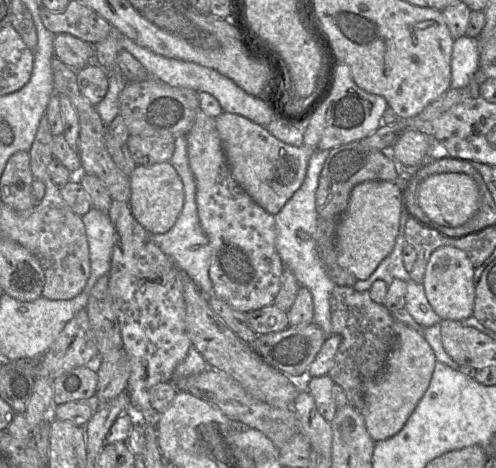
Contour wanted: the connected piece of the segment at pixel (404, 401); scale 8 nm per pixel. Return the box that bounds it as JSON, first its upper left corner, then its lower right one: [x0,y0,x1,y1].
[361,320,437,442]

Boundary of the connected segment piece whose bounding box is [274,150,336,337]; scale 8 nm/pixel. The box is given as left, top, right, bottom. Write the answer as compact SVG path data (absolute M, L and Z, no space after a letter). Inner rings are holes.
M330 150L316 151L310 158L305 179L300 188L286 202L284 207L274 215L276 223L276 248L283 262L284 268L290 269L297 278L300 286L309 289L314 304L313 322L317 324L327 336L333 333L331 325L330 298L336 284L330 279L326 268L319 256L316 244L316 231L318 214L316 210L316 190L319 183L321 170ZM303 230L310 234L311 238L302 240L298 237L298 231Z

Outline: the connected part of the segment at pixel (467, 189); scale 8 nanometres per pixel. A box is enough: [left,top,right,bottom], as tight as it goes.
[417,173,479,227]

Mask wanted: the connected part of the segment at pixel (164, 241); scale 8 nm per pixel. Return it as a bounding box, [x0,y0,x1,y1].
[149,135,213,297]

